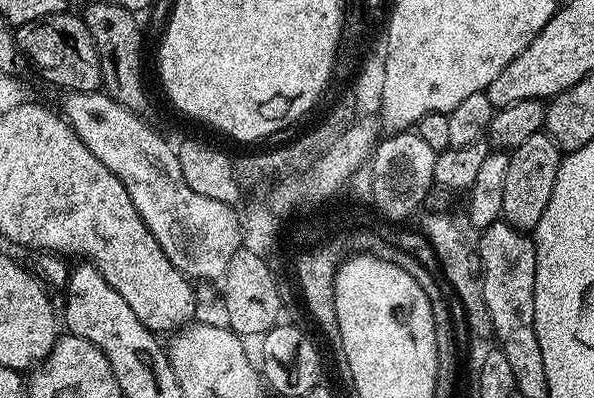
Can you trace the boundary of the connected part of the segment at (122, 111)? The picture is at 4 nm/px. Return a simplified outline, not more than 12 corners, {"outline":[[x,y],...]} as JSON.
{"outline":[[107,91],[61,115],[125,184],[189,278],[235,254],[220,206],[184,188],[163,135]]}

